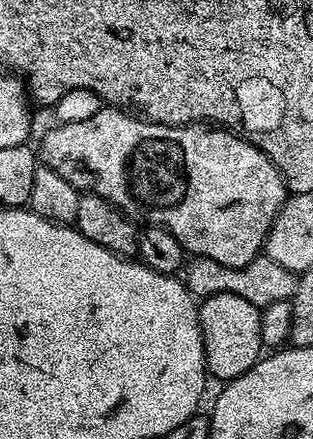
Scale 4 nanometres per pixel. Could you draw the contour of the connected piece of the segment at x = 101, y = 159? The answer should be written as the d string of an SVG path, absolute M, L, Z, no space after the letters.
M102 106L98 110L98 114L94 114L94 118L86 118L83 122L70 122L69 124L57 123L55 127L45 134L44 141L41 142L40 148L38 147L38 156L43 167L58 170L58 174L62 174L62 178L66 178L66 182L70 182L70 186L79 188L81 193L106 198L106 202L113 204L119 212L123 212L129 220L137 225L159 226L170 230L170 234L174 234L174 238L178 238L178 242L184 247L185 253L191 254L193 257L214 258L214 262L222 262L222 266L241 268L249 264L255 256L261 255L268 231L272 228L276 215L280 212L280 207L290 195L288 185L284 183L284 176L274 166L272 159L257 144L253 144L243 135L233 134L224 126L209 126L204 122L155 124L152 120L143 119L131 111L121 110L115 106Z

